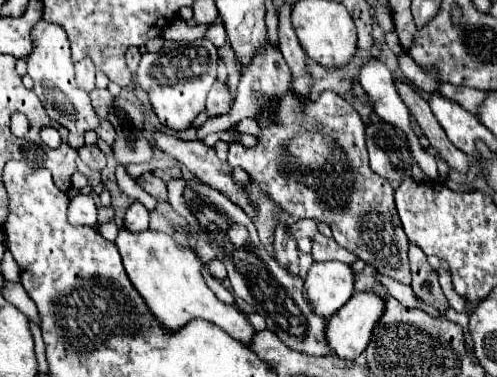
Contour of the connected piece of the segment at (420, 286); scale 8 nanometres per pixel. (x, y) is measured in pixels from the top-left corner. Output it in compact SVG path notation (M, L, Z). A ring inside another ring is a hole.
M409 245L409 263L411 263L411 277L413 277L413 291L419 299L423 299L425 303L433 305L439 311L445 311L449 307L441 285L437 281L437 273L435 269L429 265L427 255L417 249L415 245Z

